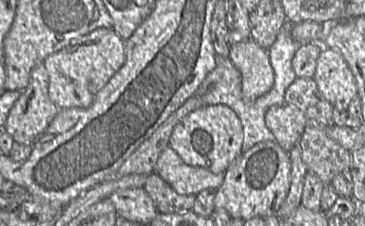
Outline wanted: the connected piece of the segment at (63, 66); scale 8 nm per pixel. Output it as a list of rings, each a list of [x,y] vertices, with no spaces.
[[[97,28],[50,54],[44,61],[48,96],[59,108],[89,107],[98,91],[125,62],[125,41],[112,28]]]

